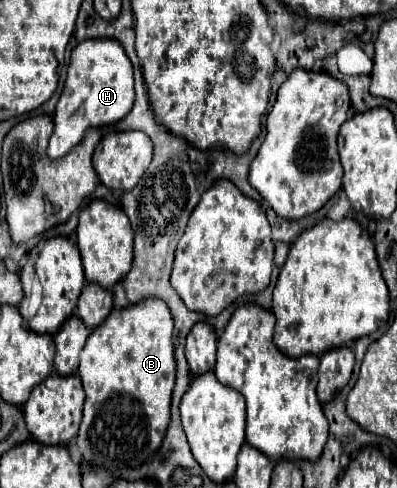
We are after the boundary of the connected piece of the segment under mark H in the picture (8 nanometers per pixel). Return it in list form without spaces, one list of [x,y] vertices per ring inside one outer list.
[[[109,38],[85,40],[77,44],[71,52],[65,88],[53,116],[55,132],[49,140],[47,156],[49,158],[65,156],[73,146],[79,144],[89,126],[103,126],[117,122],[119,118],[123,118],[123,114],[127,114],[127,110],[131,110],[133,102],[135,102],[133,70],[129,58],[125,56],[123,46],[117,40]]]

